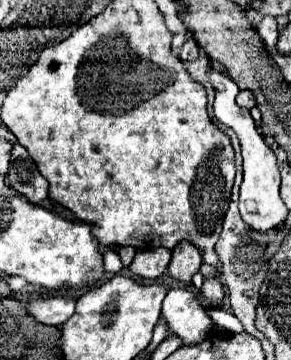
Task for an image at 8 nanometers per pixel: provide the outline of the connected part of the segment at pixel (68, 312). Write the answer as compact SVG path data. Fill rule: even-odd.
M41 299L41 301L29 301L27 311L45 325L63 325L73 313L75 313L75 299Z

